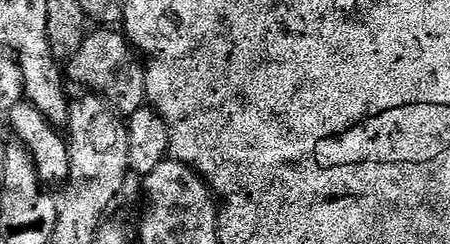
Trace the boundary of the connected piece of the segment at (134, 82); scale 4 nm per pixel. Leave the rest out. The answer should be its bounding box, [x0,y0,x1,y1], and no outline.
[68,26,147,118]

